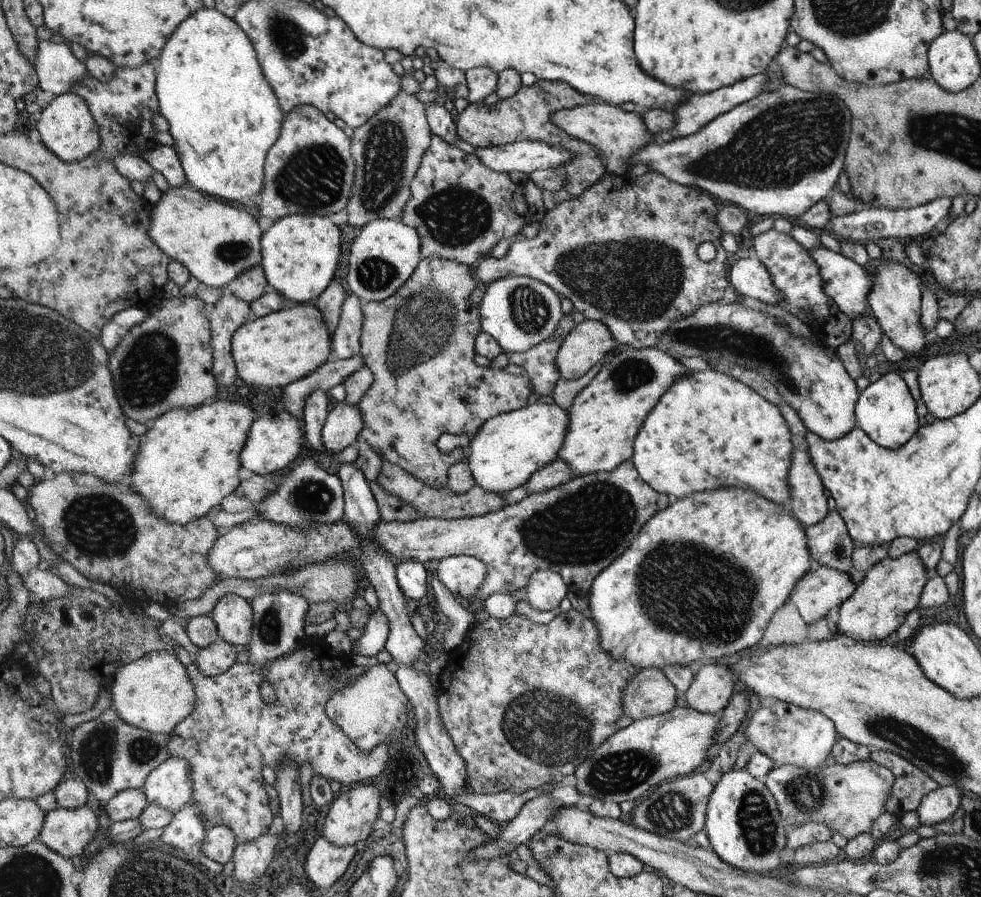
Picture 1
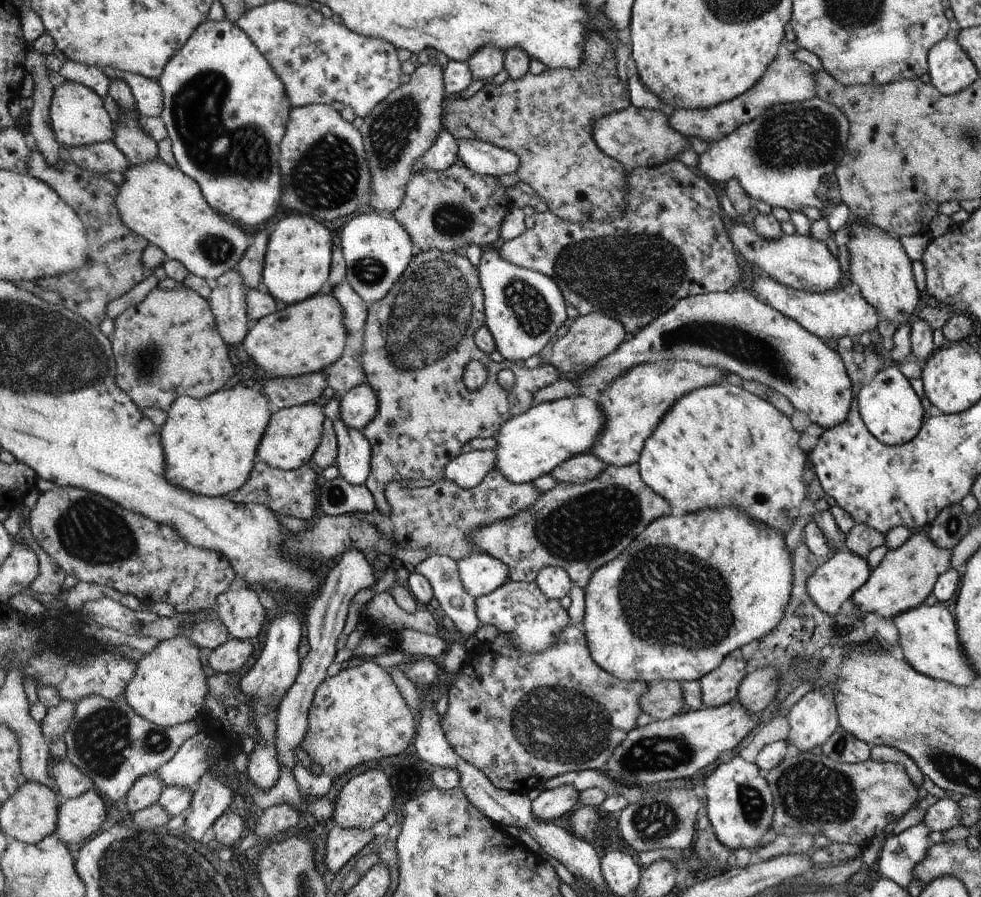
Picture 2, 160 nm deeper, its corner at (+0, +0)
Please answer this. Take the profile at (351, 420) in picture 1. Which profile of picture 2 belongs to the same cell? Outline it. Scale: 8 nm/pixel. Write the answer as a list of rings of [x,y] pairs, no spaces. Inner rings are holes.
[[[368,383],[359,384],[341,398],[341,419],[347,427],[360,430],[375,417],[378,410],[377,391]]]

